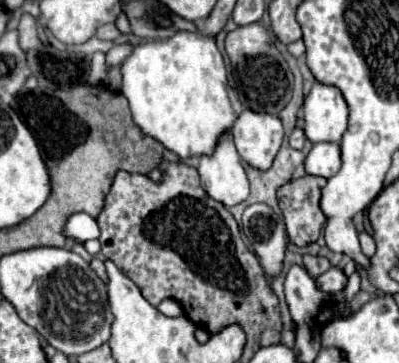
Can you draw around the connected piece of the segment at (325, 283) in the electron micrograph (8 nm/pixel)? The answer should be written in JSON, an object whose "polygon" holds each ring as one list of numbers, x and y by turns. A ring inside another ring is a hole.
{"polygon":[[329,268,325,274,321,274,317,280,317,286,327,292,327,294,335,294,345,286,345,274,339,268]]}

